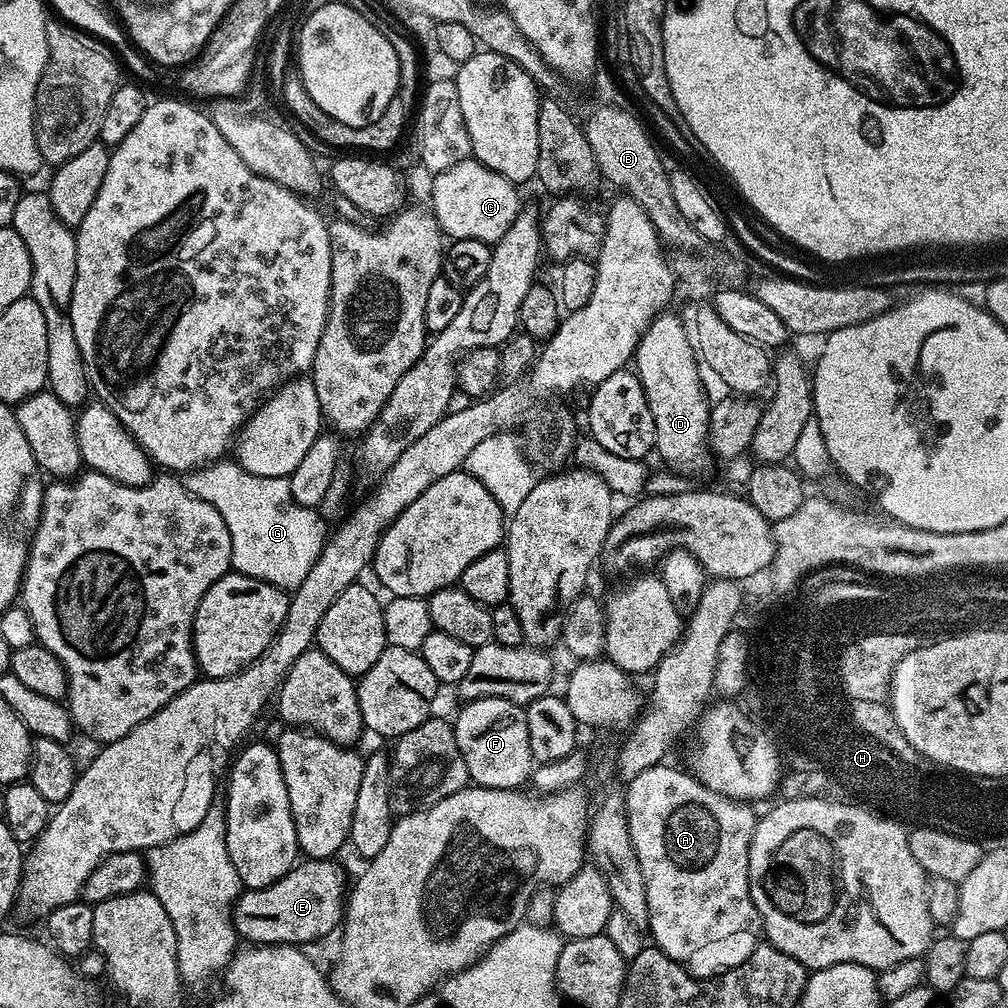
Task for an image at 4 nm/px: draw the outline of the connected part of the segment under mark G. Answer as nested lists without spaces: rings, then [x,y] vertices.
[[[217,462],[194,468],[183,477],[186,490],[210,502],[230,530],[232,568],[270,582],[275,588],[294,590],[304,581],[324,548],[326,531],[320,512],[301,508],[292,498],[292,485],[282,476],[250,474],[239,463]]]

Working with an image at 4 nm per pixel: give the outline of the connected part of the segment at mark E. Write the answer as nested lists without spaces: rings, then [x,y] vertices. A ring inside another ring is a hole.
[[[304,858],[286,873],[278,882],[265,888],[250,888],[241,891],[231,906],[232,924],[237,937],[252,946],[262,944],[290,944],[308,946],[311,940],[320,940],[341,927],[346,913],[346,884],[344,872],[336,865],[335,859],[313,860]]]

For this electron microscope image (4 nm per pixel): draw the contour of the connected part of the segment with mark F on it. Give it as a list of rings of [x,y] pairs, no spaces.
[[[478,698],[463,707],[454,719],[454,727],[469,781],[481,788],[523,789],[534,767],[524,708],[506,698]]]

